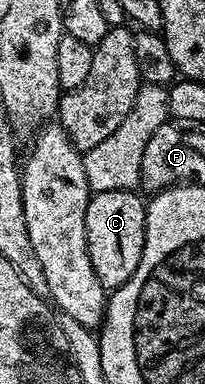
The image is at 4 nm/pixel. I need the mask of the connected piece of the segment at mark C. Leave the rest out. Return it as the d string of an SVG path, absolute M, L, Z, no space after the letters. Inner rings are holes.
M123 190L96 192L87 204L85 234L89 242L89 258L105 290L114 290L129 282L129 278L133 278L133 270L137 270L137 262L141 262L147 229L147 206L144 197L137 195L134 191Z

